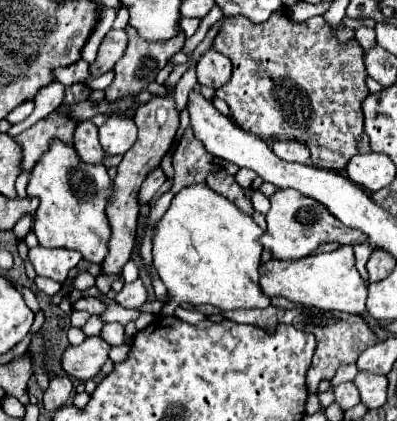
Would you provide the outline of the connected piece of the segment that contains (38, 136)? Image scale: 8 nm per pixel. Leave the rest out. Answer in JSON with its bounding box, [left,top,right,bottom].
[16,111,76,171]

